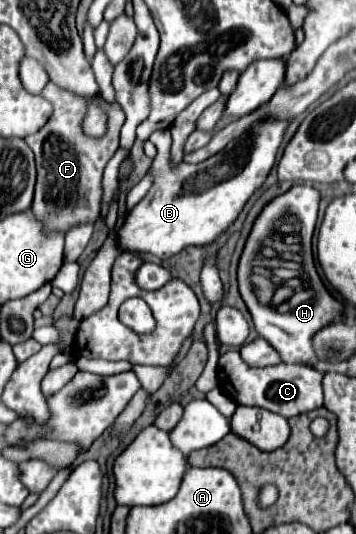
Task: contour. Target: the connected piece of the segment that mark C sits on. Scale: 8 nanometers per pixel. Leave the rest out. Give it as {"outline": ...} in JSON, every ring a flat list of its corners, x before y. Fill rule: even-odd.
{"outline":[[230,350,222,354,218,360,218,388,222,390,222,394,232,398,236,404,260,406,284,418,292,418,292,416,298,416,302,412,310,412,322,406,324,402,322,376,324,376,322,372,306,364,280,362,276,366,254,368,242,360,238,350]]}

